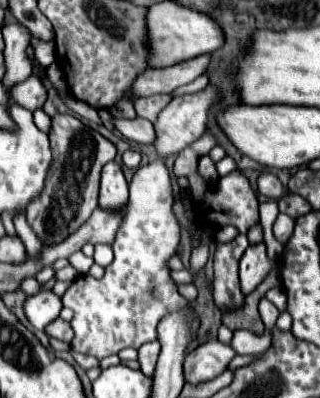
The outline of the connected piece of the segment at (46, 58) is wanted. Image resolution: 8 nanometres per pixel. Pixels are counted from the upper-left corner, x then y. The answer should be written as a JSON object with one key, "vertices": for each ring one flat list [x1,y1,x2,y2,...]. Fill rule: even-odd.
{"vertices":[[31,37,31,45,35,51,35,59,43,65,49,67,55,61,55,43,53,41,43,41,37,37]]}

